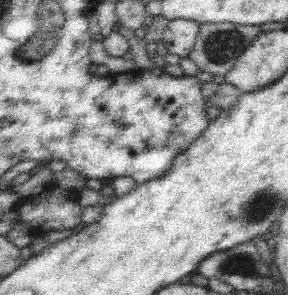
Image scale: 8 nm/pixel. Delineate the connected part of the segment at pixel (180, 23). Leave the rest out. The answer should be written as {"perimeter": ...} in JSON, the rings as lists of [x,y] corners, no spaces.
{"perimeter":[[[173,19],[169,22],[162,41],[167,45],[169,53],[180,59],[188,57],[193,51],[200,31],[200,23],[190,19]]]}

